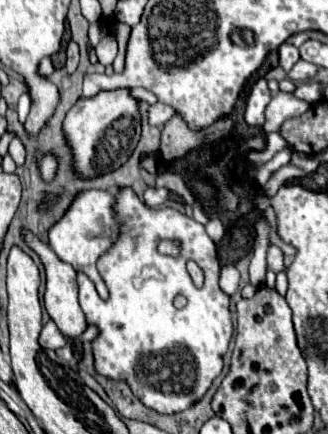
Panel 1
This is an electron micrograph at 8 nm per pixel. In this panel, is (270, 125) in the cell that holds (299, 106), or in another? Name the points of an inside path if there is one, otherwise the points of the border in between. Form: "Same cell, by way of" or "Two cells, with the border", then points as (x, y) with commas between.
Same cell, by way of (278, 105)

